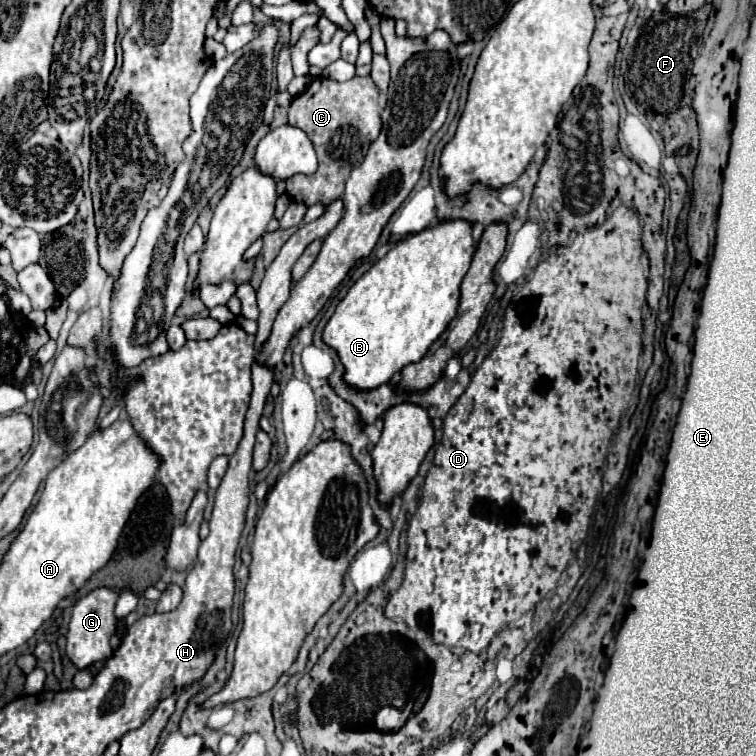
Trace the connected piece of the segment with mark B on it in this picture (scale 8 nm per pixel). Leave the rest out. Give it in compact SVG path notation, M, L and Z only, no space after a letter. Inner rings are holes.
M439 222L419 234L399 240L393 250L377 260L371 270L349 288L347 296L337 304L335 314L323 330L323 342L337 352L345 368L343 380L349 386L357 388L359 392L375 390L377 386L387 384L407 364L419 362L429 352L431 344L443 334L443 330L457 314L459 286L471 266L475 252L473 244L473 226L469 222Z

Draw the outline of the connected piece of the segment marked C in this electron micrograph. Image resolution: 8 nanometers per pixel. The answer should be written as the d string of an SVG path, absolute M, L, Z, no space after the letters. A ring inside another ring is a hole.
M317 76L305 94L293 98L289 106L289 124L301 128L313 142L317 152L319 168L315 174L295 174L287 180L287 196L305 206L317 202L331 204L341 198L345 190L345 180L349 172L359 166L367 154L369 144L381 132L381 108L379 108L379 90L373 84L371 76L359 78L353 76L347 82L335 82L325 76Z

